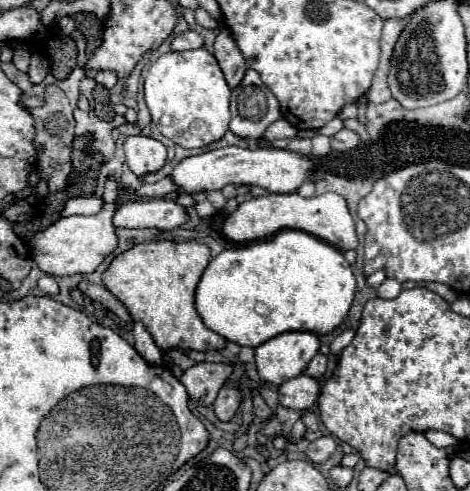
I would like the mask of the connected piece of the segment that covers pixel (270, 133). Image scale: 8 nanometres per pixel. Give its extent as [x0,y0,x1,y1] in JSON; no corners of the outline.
[265,119,297,141]

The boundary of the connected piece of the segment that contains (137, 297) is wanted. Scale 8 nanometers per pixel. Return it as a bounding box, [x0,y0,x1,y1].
[103,241,225,349]

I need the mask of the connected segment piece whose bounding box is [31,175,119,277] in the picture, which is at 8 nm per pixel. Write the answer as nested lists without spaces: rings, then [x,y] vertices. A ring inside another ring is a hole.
[[[109,175],[105,181],[103,209],[97,215],[91,215],[91,217],[73,215],[73,217],[59,219],[49,229],[45,229],[33,237],[31,255],[41,271],[55,275],[55,277],[65,277],[65,275],[75,275],[75,273],[79,273],[79,275],[93,273],[105,261],[105,257],[117,249],[119,239],[117,239],[115,227],[111,223],[111,217],[113,217],[113,211],[117,205],[117,189],[119,189],[119,183],[117,183],[115,175]]]

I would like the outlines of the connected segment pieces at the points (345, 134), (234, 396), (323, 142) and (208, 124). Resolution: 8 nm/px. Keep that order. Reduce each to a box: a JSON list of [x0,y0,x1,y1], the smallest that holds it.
[[331,129,359,151],[213,387,241,421],[311,133,331,157],[145,49,231,147]]

